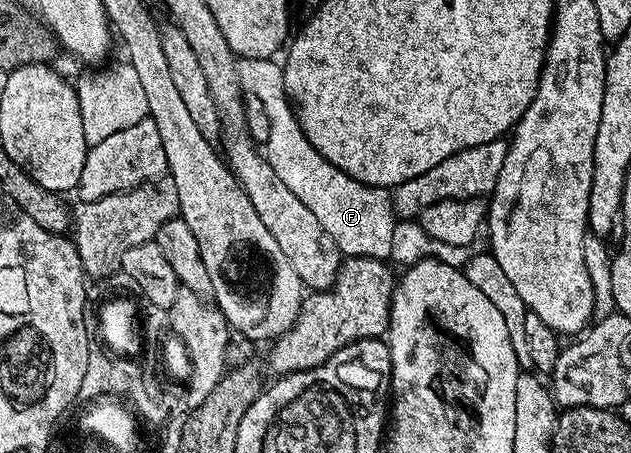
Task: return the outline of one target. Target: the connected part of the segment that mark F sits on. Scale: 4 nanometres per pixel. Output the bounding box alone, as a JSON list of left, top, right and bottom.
[239,58,397,261]

